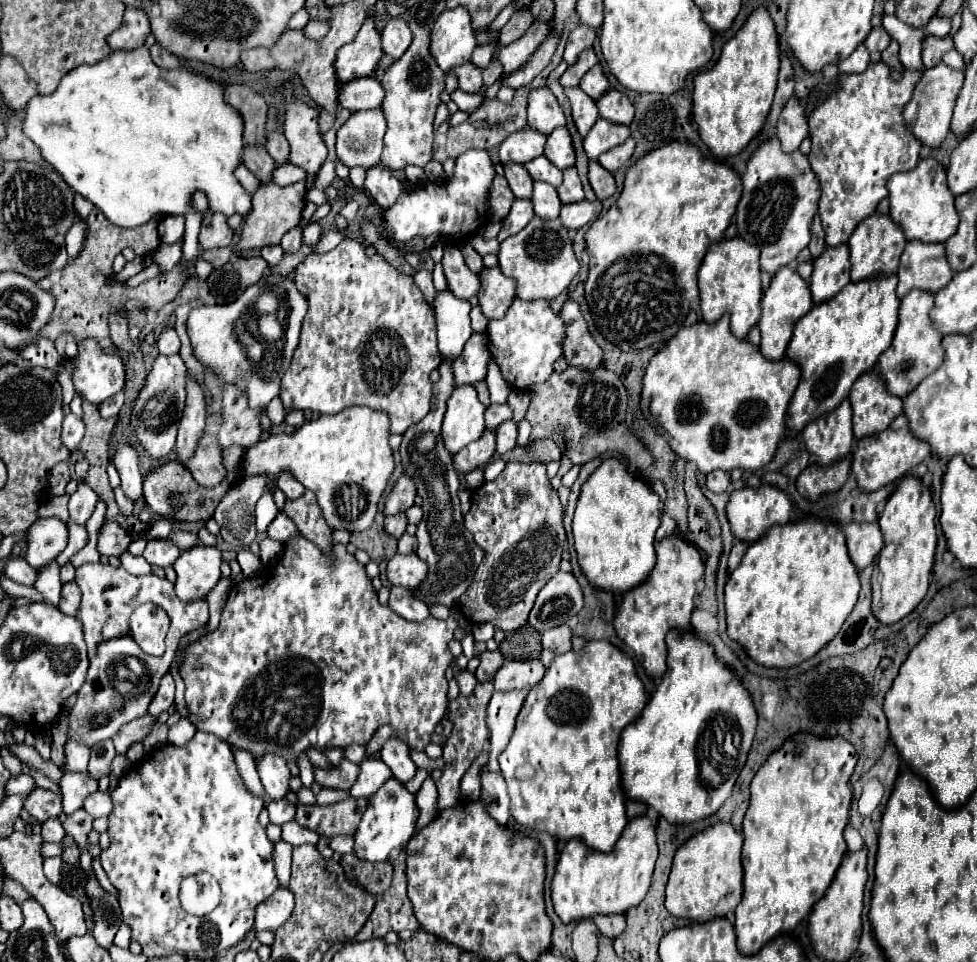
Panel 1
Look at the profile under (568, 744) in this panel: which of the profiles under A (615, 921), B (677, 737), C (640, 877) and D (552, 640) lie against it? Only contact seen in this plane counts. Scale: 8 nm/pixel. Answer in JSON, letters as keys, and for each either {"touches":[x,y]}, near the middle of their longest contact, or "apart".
{"A":"apart","B":{"touches":[618,747]},"C":{"touches":[599,850]},"D":{"touches":[557,656]}}

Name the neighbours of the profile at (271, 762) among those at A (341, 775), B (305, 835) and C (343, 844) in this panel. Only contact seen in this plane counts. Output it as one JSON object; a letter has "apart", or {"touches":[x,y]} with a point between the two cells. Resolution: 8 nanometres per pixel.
{"A":"apart","B":"apart","C":"apart"}

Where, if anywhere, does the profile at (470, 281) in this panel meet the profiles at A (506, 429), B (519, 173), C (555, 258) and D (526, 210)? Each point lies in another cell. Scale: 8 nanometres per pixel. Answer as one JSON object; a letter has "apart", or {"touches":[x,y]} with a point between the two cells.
{"A":"apart","B":"apart","C":"apart","D":"apart"}

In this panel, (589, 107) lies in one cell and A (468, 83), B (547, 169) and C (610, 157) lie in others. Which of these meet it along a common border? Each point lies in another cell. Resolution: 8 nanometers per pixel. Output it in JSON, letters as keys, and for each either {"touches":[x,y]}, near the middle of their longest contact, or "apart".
{"A":"apart","B":"apart","C":"apart"}

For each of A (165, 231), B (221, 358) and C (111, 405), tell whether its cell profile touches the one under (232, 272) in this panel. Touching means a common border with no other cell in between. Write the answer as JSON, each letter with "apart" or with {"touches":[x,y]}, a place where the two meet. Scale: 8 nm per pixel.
{"A":"apart","B":{"touches":[238,296]},"C":"apart"}

